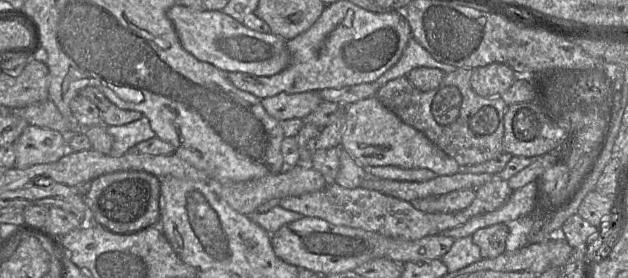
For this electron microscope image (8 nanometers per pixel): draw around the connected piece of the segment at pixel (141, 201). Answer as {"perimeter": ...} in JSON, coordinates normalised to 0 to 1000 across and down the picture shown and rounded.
{"perimeter":[[[196,615],[166,626],[135,673],[134,727],[145,763],[145,788],[183,842],[209,842],[252,806],[255,773],[255,644],[229,615]]]}

